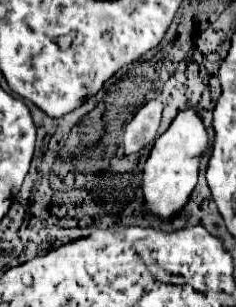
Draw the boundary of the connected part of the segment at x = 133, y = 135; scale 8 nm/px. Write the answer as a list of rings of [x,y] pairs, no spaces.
[[[148,101],[134,115],[134,119],[124,129],[124,153],[126,155],[142,151],[146,145],[150,145],[156,139],[160,115],[162,115],[160,101]]]

